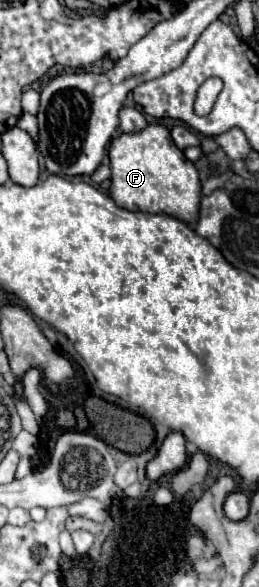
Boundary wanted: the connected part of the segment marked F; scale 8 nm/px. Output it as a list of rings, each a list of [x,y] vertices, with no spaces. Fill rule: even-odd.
[[[148,125],[140,133],[122,133],[108,151],[112,169],[110,197],[128,211],[166,213],[184,223],[196,223],[200,217],[202,185],[192,161],[176,147],[164,125]]]

